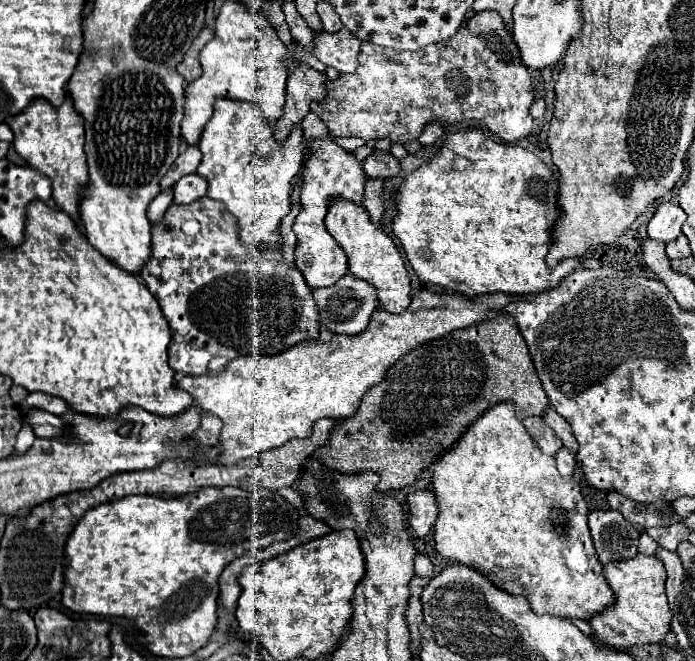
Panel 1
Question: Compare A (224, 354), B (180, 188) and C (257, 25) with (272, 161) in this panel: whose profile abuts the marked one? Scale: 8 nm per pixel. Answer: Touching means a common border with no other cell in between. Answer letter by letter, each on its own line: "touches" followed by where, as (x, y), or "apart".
A: touches (236, 225)
B: touches (205, 180)
C: touches (236, 99)

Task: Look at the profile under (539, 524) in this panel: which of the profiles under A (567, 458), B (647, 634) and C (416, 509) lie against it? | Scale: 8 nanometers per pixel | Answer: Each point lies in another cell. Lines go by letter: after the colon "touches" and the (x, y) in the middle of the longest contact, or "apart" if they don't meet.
A: touches (559, 471)
B: touches (612, 594)
C: touches (437, 506)

